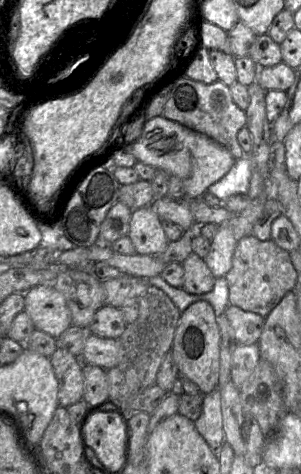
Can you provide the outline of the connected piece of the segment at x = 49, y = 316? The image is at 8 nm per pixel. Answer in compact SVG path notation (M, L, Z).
M41 284L24 293L24 310L37 330L58 338L73 323L64 296L52 284Z

